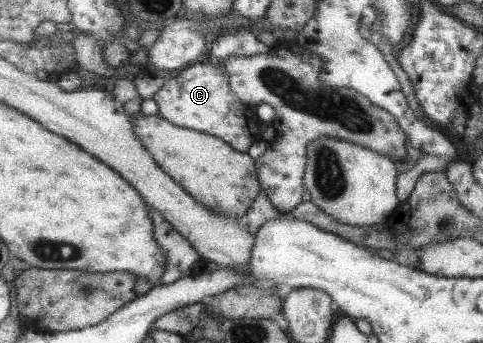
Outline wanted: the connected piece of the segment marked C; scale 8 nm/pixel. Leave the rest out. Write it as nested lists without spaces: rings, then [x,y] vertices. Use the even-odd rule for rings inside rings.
[[[198,63],[183,67],[179,74],[164,80],[160,89],[154,95],[158,116],[169,120],[178,127],[190,128],[206,135],[225,140],[227,144],[238,152],[246,153],[248,145],[252,143],[252,133],[248,131],[246,121],[246,103],[242,103],[236,95],[232,95],[229,80],[218,64]]]

